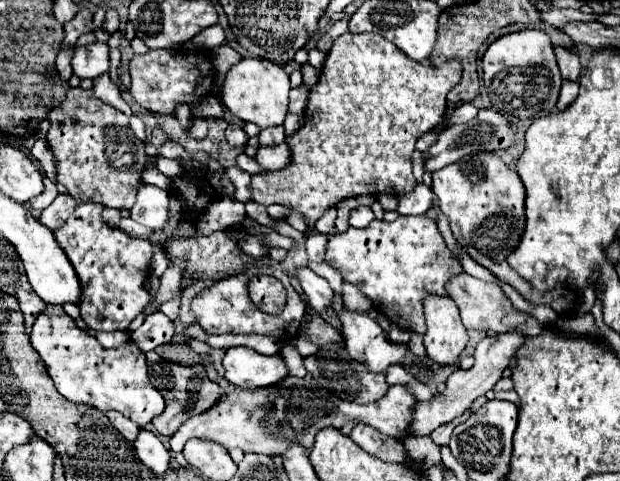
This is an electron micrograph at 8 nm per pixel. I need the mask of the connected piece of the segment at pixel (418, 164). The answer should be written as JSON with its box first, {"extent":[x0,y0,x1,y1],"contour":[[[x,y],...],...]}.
{"extent":[411,150,425,183],"contour":[[[415,150],[412,153],[411,160],[413,163],[413,175],[417,181],[417,183],[423,182],[423,174],[424,174],[424,166],[425,166],[425,159],[422,156],[422,152]]]}

